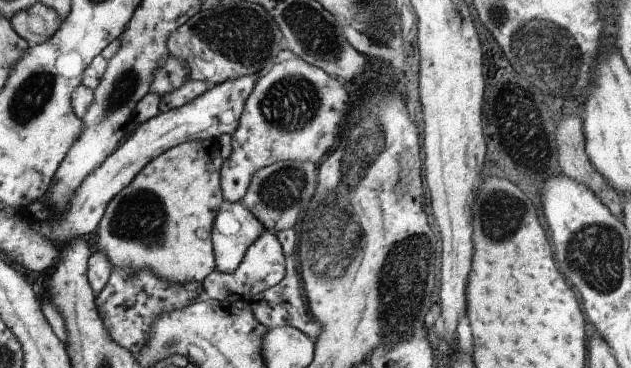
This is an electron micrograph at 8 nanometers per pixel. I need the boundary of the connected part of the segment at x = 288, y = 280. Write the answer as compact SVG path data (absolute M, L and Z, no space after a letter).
M293 228L279 231L276 236L281 241L283 252L287 258L286 263L286 278L279 284L271 287L271 291L265 291L263 295L255 297L249 305L252 309L255 318L257 318L267 329L276 329L282 326L292 326L298 328L304 334L316 339L319 335L321 326L320 323L309 315L309 311L305 309L305 299L303 299L303 289L301 289L301 279L299 279L299 270L297 266L298 260L298 235Z

